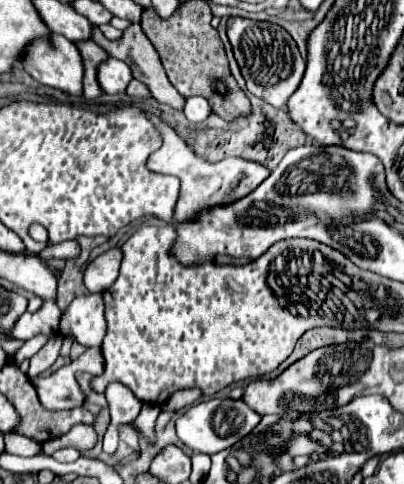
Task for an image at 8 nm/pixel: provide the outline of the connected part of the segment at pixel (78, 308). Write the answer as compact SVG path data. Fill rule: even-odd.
M87 294L73 298L73 302L63 310L59 334L89 348L101 346L105 328L107 322L103 316L101 294Z

